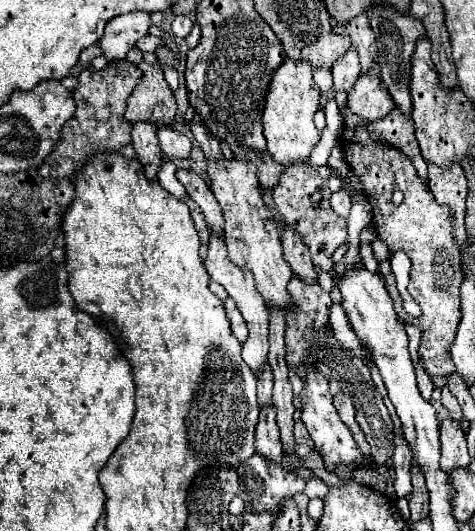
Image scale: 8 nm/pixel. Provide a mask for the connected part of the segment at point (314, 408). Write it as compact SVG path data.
M310 368L308 374L306 374L306 386L304 386L304 406L302 406L302 422L306 426L306 430L310 432L310 438L314 440L314 448L322 454L324 458L324 464L330 472L334 472L334 468L338 464L352 464L352 462L358 462L366 456L362 456L362 452L358 450L350 430L342 424L342 420L338 418L336 414L336 408L332 404L332 394L328 390L328 378L316 370L316 368Z

